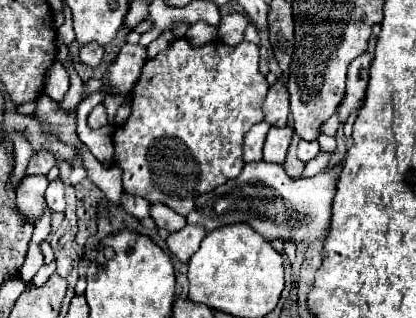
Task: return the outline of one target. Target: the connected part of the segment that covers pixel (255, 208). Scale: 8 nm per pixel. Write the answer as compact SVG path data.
M265 160L249 162L243 166L237 178L227 180L227 184L199 196L193 212L187 216L187 222L201 224L209 232L225 224L247 222L265 240L281 238L311 244L313 240L325 238L327 234L327 226L331 220L331 202L339 172L341 166L335 166L333 172L293 180L285 174L281 164L269 164Z

